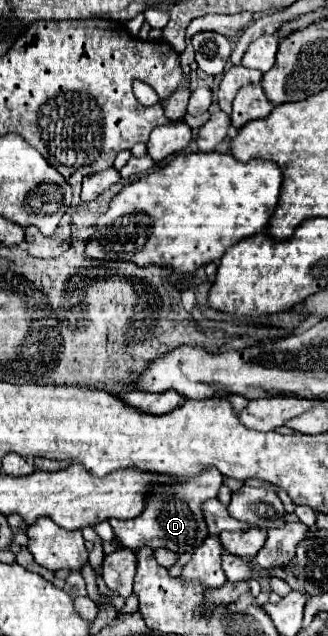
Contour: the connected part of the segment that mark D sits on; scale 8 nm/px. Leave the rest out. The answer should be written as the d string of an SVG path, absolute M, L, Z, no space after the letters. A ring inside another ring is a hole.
M205 469L201 475L189 477L189 481L183 481L175 487L167 487L167 485L157 487L151 495L147 495L147 505L139 517L129 521L119 521L119 519L109 521L117 541L121 543L121 547L127 547L133 551L137 551L143 545L149 545L153 549L163 547L175 553L187 553L197 549L203 543L203 539L207 539L209 535L203 513L201 513L201 503L217 497L221 483L223 483L223 477L217 469Z

